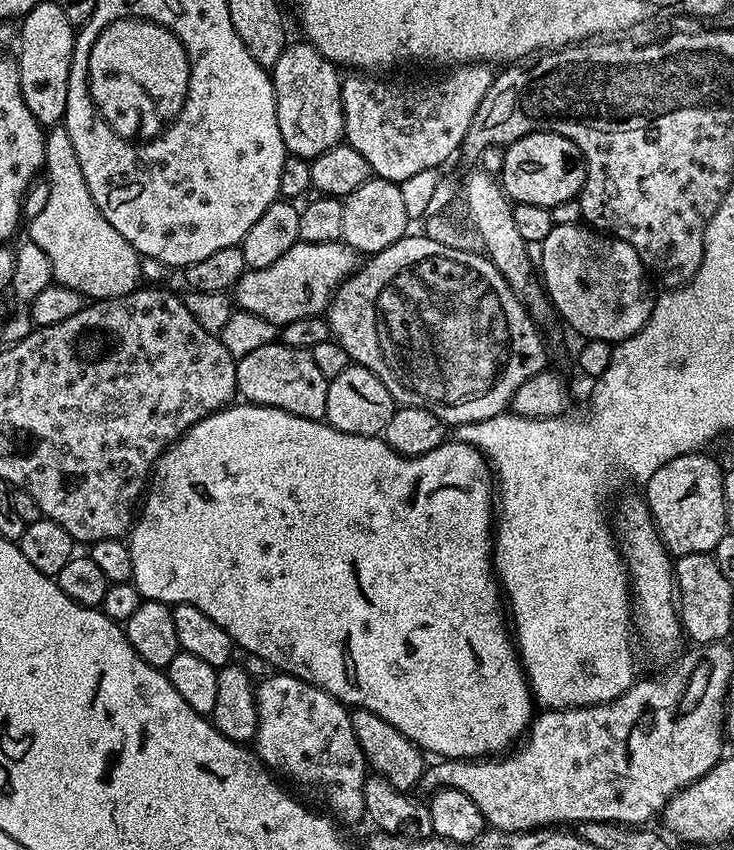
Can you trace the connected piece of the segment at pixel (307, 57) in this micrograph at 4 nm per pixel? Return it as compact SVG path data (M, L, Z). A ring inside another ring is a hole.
M307 42L289 43L282 50L282 58L271 68L272 89L276 95L276 113L278 114L278 130L282 130L282 142L291 155L301 156L311 162L318 154L330 150L335 144L345 139L344 107L340 97L341 73L337 65L331 64L315 46Z

